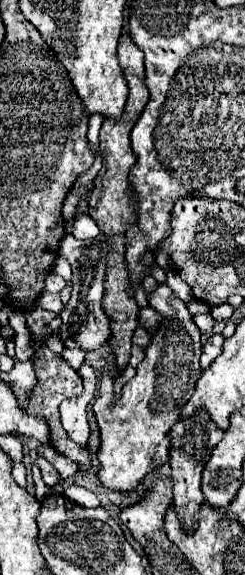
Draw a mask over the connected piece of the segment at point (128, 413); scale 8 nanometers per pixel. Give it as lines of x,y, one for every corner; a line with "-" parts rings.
159,285
149,297
149,305
159,311
165,321
153,335
147,355
137,367
137,375
123,387
121,399
111,405
113,381
105,371
99,387
101,397
97,397
93,403
93,413
101,435
101,445
97,449
97,479
105,489
119,491
123,495
133,493
149,473
167,463
167,433
179,421
181,409
189,401
201,375
201,331
193,323
185,303
169,289
169,285

